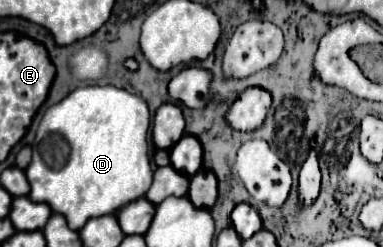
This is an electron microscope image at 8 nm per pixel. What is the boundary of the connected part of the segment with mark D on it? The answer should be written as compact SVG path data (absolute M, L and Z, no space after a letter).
M85 85L71 91L63 101L51 105L39 123L33 161L25 169L25 175L31 183L29 197L35 203L47 203L53 213L65 215L73 231L79 231L85 221L93 217L117 213L123 205L143 197L149 189L153 177L147 147L149 125L149 107L139 95L115 85Z

